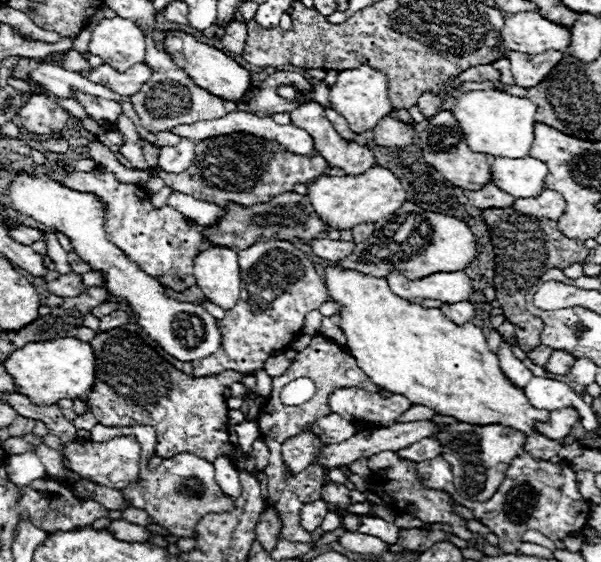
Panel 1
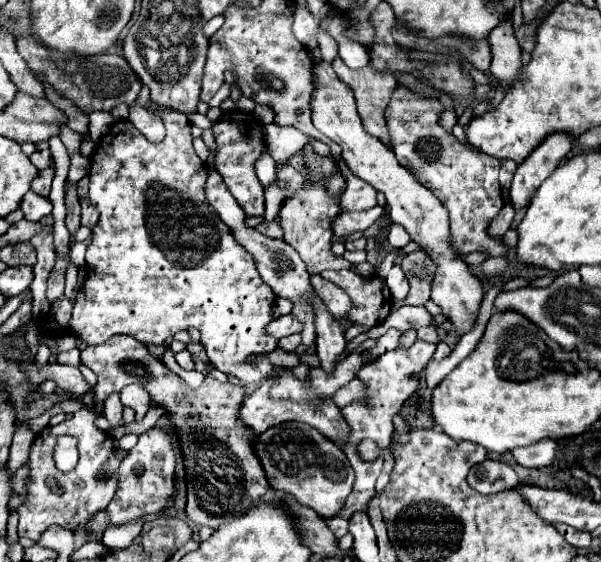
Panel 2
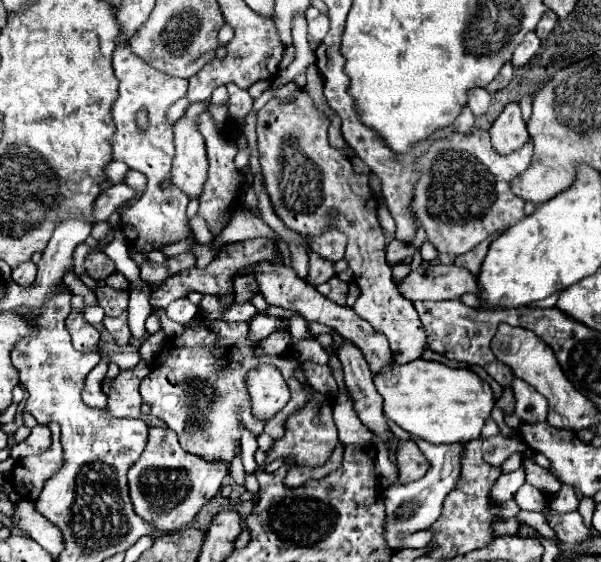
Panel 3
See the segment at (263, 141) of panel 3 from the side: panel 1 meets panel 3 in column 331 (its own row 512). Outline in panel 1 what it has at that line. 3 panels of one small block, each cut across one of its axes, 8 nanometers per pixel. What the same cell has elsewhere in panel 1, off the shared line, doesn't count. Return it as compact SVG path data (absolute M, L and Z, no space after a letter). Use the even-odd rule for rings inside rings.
M96 424L90 432L92 442L108 442L108 440L118 438L118 436L134 436L140 444L140 474L138 474L138 480L134 484L128 484L122 490L122 496L128 500L128 506L120 508L122 512L128 508L144 510L152 518L152 522L166 528L168 534L194 536L196 522L200 522L200 518L204 514L234 510L234 502L220 490L220 486L214 480L214 464L210 464L202 458L196 458L192 454L178 454L174 458L164 460L156 468L156 472L150 472L146 468L146 458L154 454L154 446L156 446L156 432L150 426L108 428L108 426Z

